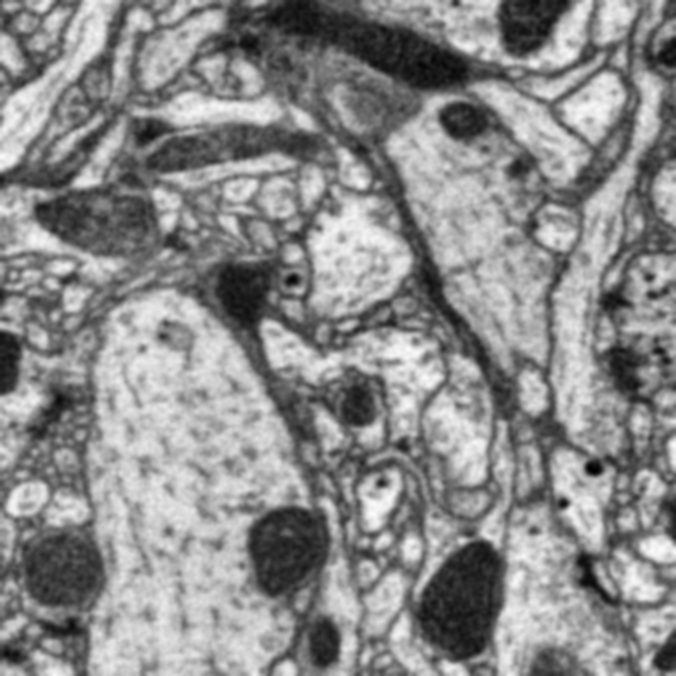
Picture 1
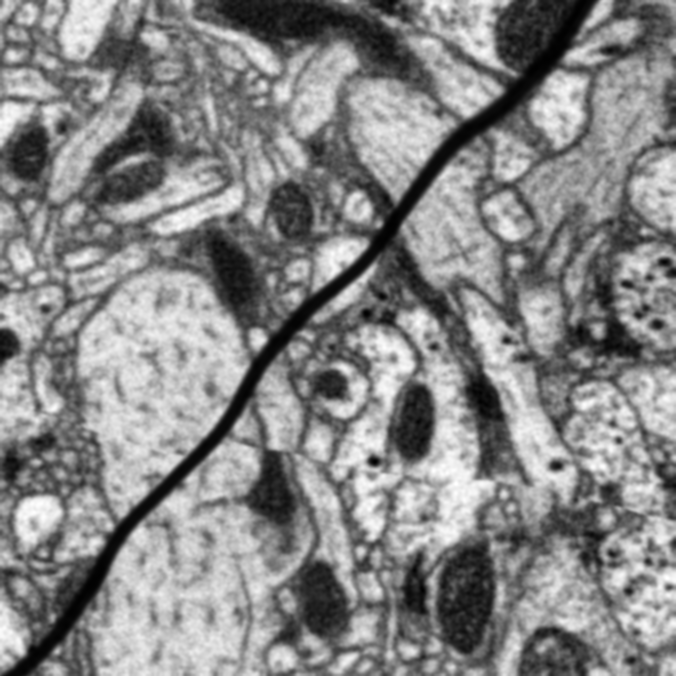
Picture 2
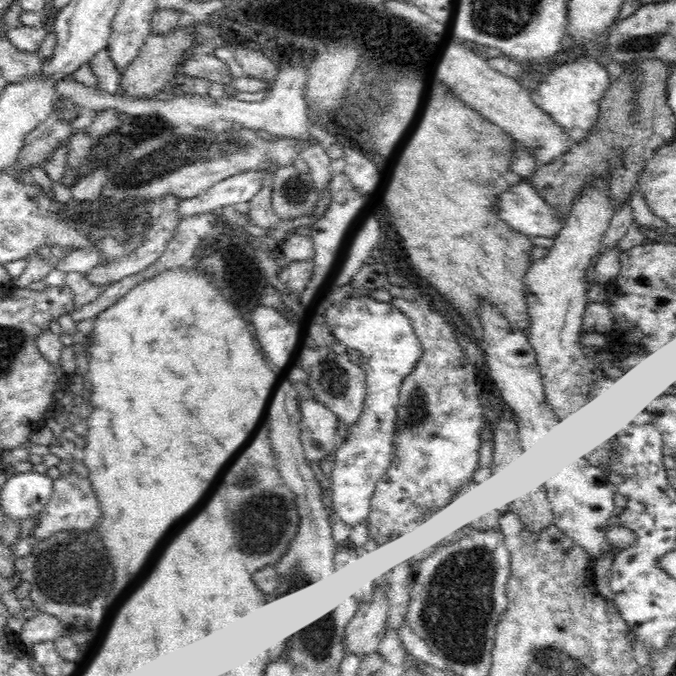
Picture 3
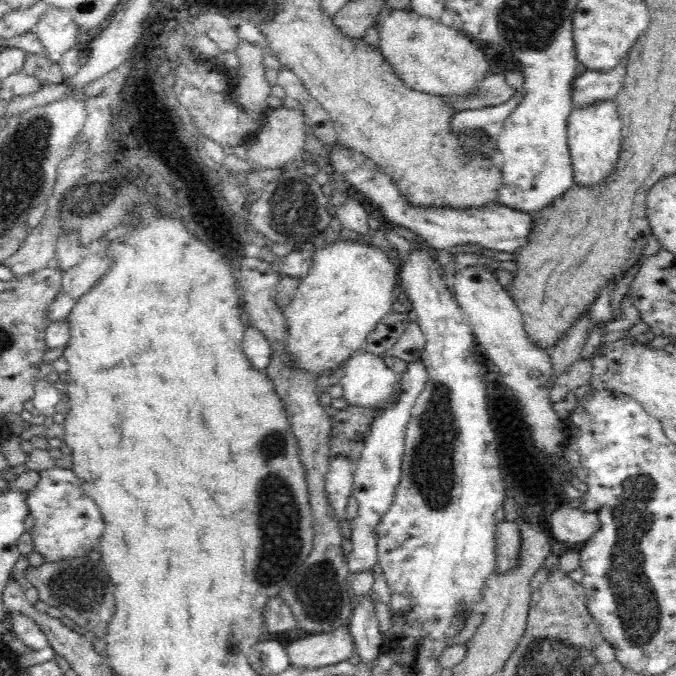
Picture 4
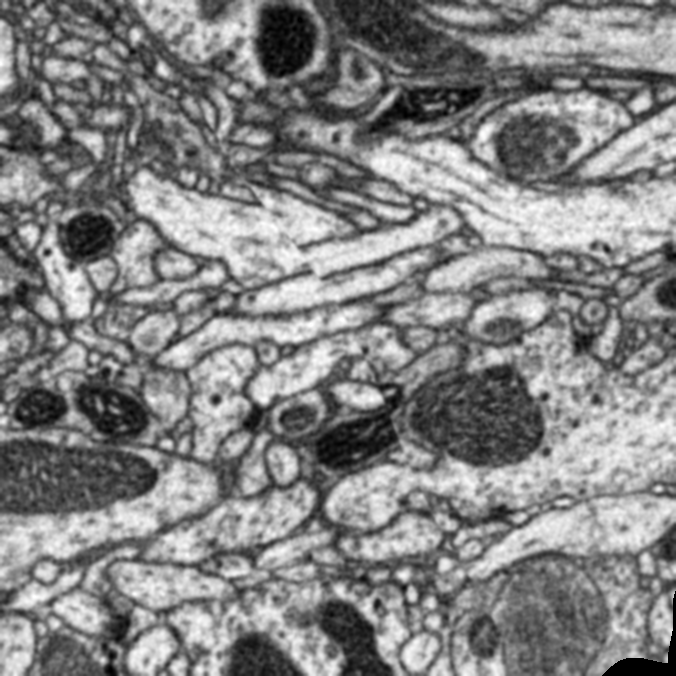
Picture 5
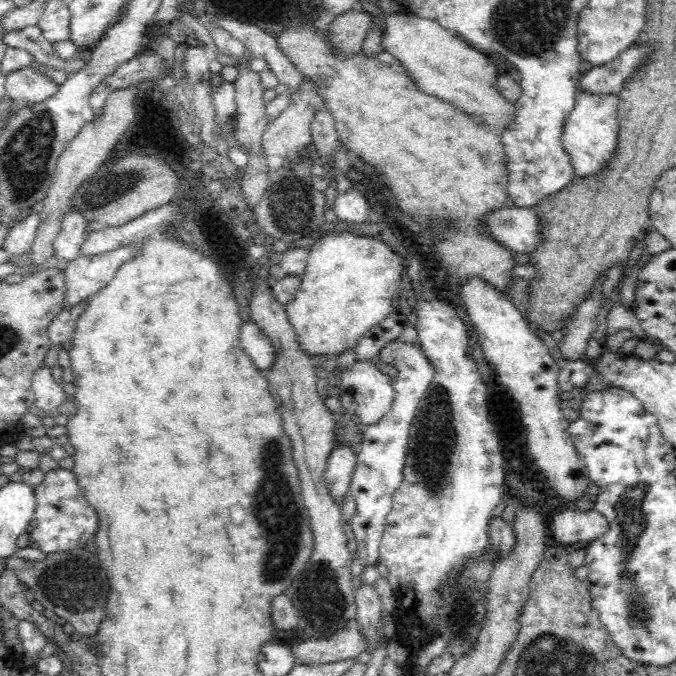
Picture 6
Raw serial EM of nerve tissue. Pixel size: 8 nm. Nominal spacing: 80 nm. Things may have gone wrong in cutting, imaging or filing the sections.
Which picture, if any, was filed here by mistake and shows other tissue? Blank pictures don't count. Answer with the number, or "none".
5

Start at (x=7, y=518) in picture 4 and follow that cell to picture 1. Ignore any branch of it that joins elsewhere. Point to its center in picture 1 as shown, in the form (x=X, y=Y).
(x=28, y=499)

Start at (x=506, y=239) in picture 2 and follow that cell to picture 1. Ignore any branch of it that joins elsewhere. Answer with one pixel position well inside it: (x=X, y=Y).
(x=555, y=227)

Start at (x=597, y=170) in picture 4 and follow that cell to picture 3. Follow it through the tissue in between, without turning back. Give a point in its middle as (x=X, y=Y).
(x=570, y=96)

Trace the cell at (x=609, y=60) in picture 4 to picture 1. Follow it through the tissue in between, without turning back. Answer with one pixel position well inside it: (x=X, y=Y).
(x=618, y=6)

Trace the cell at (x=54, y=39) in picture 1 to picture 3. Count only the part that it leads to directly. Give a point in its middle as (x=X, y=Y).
(x=25, y=39)

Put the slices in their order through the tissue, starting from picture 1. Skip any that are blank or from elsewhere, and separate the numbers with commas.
1, 3, 2, 6, 4

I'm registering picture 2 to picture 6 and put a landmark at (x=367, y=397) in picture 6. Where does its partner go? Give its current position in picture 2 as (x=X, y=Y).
(x=345, y=386)

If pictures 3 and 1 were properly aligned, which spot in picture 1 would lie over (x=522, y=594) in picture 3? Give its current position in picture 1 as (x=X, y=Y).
(x=521, y=585)

